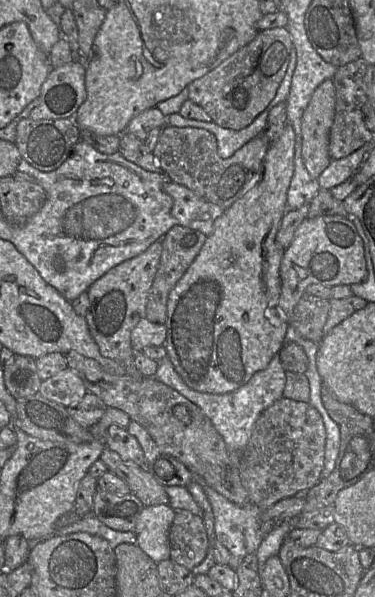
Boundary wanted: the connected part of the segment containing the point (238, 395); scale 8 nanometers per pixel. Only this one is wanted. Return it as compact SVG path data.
M277 353L264 369L256 371L250 379L238 389L225 394L204 393L190 388L175 371L173 364L166 356L158 360L157 370L153 377L178 391L189 401L196 404L222 436L228 451L236 452L242 451L246 446L252 434L254 424L260 414L275 401L284 397L285 372Z

